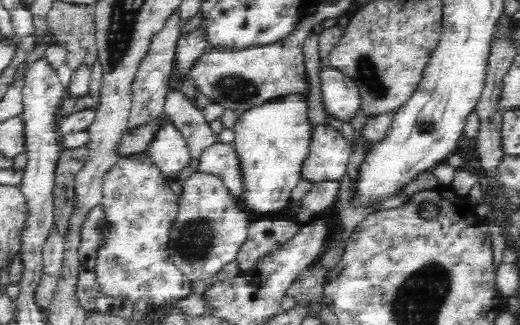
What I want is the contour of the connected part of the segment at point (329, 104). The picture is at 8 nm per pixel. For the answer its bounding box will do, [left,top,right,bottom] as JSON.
[319,61,361,122]

